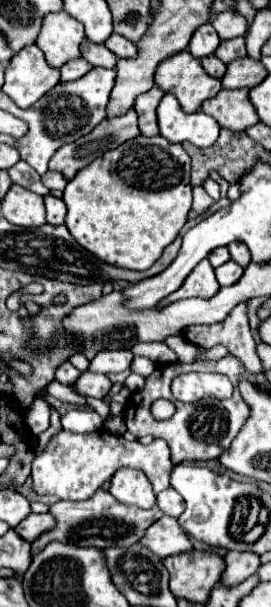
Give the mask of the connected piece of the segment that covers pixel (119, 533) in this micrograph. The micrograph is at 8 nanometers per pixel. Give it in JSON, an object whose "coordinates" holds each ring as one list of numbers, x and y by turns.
{"coordinates":[[102,488,98,492,94,492,94,496,90,496,90,500,82,500,82,502,58,500,58,502,50,504,48,512,54,516,56,526,32,542,32,554,38,554,40,550,44,550,46,544,50,544,52,540,58,540,64,544,74,544,74,546,92,546,92,548,100,548,100,550,110,548,110,546,126,548,126,546,136,544,146,534,146,528,150,528,150,524,154,524,156,520,162,518,162,510,158,506,152,506,150,510,134,508,134,506,118,502,110,492,106,492]]}

